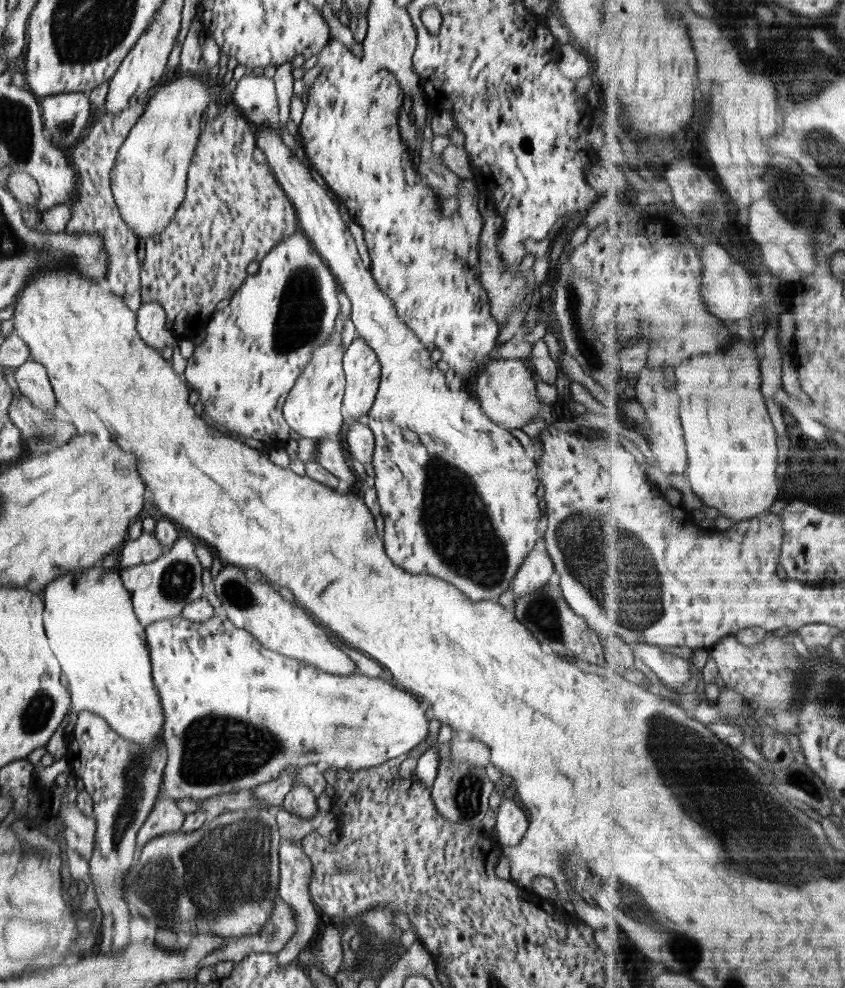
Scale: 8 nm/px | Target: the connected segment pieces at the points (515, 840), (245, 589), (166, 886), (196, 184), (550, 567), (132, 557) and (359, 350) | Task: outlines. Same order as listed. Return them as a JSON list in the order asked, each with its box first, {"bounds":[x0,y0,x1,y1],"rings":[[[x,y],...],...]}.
[{"bounds":[496,800,529,847],"rings":[[[504,800],[496,810],[496,834],[500,846],[513,847],[520,844],[529,825],[529,816],[514,800]]]},{"bounds":[212,564,356,676],"rings":[[[223,564],[212,584],[221,602],[221,611],[236,628],[255,636],[260,644],[277,654],[304,662],[322,672],[338,676],[356,674],[356,663],[328,640],[327,631],[300,605],[287,601],[266,583],[253,583],[240,567]]]},{"bounds":[123,805,281,937],"rings":[[[257,805],[249,809],[238,809],[227,813],[220,813],[217,817],[209,818],[200,828],[192,832],[178,831],[166,833],[149,840],[135,855],[135,860],[128,868],[124,877],[123,899],[127,904],[132,904],[139,916],[149,918],[156,923],[156,929],[175,930],[177,936],[194,937],[198,933],[212,933],[216,937],[244,937],[256,935],[262,931],[262,926],[267,923],[275,907],[275,898],[279,896],[279,846],[281,845],[281,834],[277,827],[276,816],[268,811],[268,807]]]},{"bounds":[140,102,299,340],"rings":[[[233,102],[222,104],[222,106],[220,105],[218,107],[218,115],[216,118],[206,121],[202,132],[199,134],[197,145],[193,152],[192,162],[189,164],[184,201],[182,201],[182,205],[180,205],[178,211],[176,211],[174,219],[164,229],[164,233],[146,239],[146,257],[142,267],[140,267],[142,304],[148,304],[149,302],[157,302],[160,304],[161,308],[164,308],[164,312],[166,312],[168,330],[171,330],[174,336],[180,339],[199,340],[202,336],[200,332],[206,328],[206,324],[210,322],[210,318],[215,315],[218,302],[222,302],[222,300],[226,300],[226,298],[230,299],[236,290],[242,286],[242,283],[247,280],[247,265],[250,264],[250,262],[259,263],[264,256],[270,253],[272,248],[276,247],[276,244],[279,244],[282,240],[288,239],[288,236],[292,236],[292,234],[296,232],[295,230],[299,228],[292,202],[279,186],[273,172],[270,171],[267,164],[256,163],[254,157],[252,157],[254,148],[257,147],[254,125]]]},{"bounds":[513,549,555,596],"rings":[[[532,549],[518,567],[513,581],[514,591],[520,596],[538,591],[550,580],[555,568],[547,550]]]},{"bounds":[117,534,166,570],"rings":[[[142,534],[136,540],[126,540],[119,552],[121,557],[117,569],[122,570],[158,560],[166,550],[155,536]]]},{"bounds":[342,335,381,419],"rings":[[[356,335],[345,348],[343,369],[346,386],[342,409],[346,416],[365,419],[379,389],[381,364],[374,349],[362,337]]]}]

